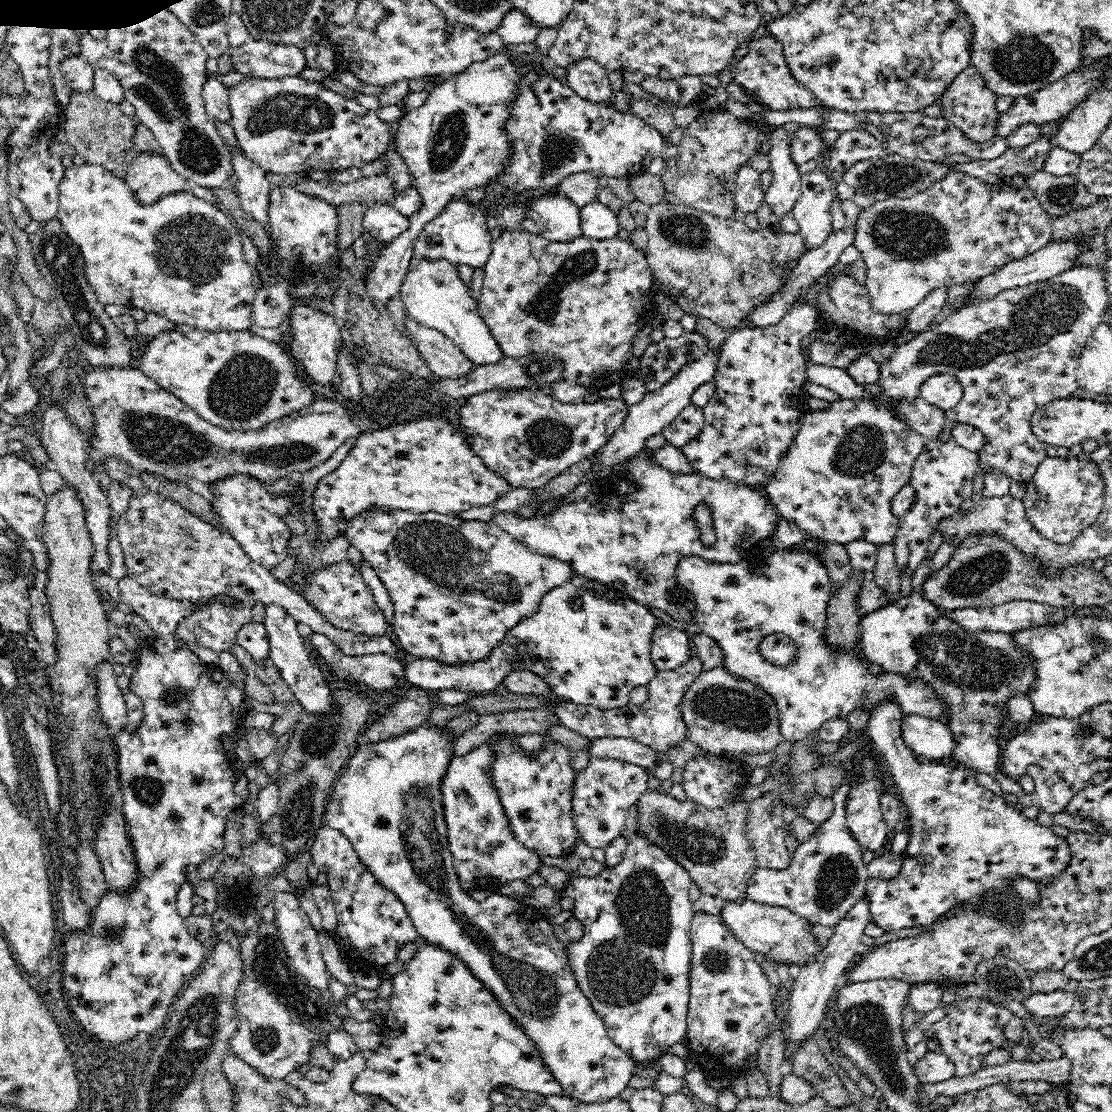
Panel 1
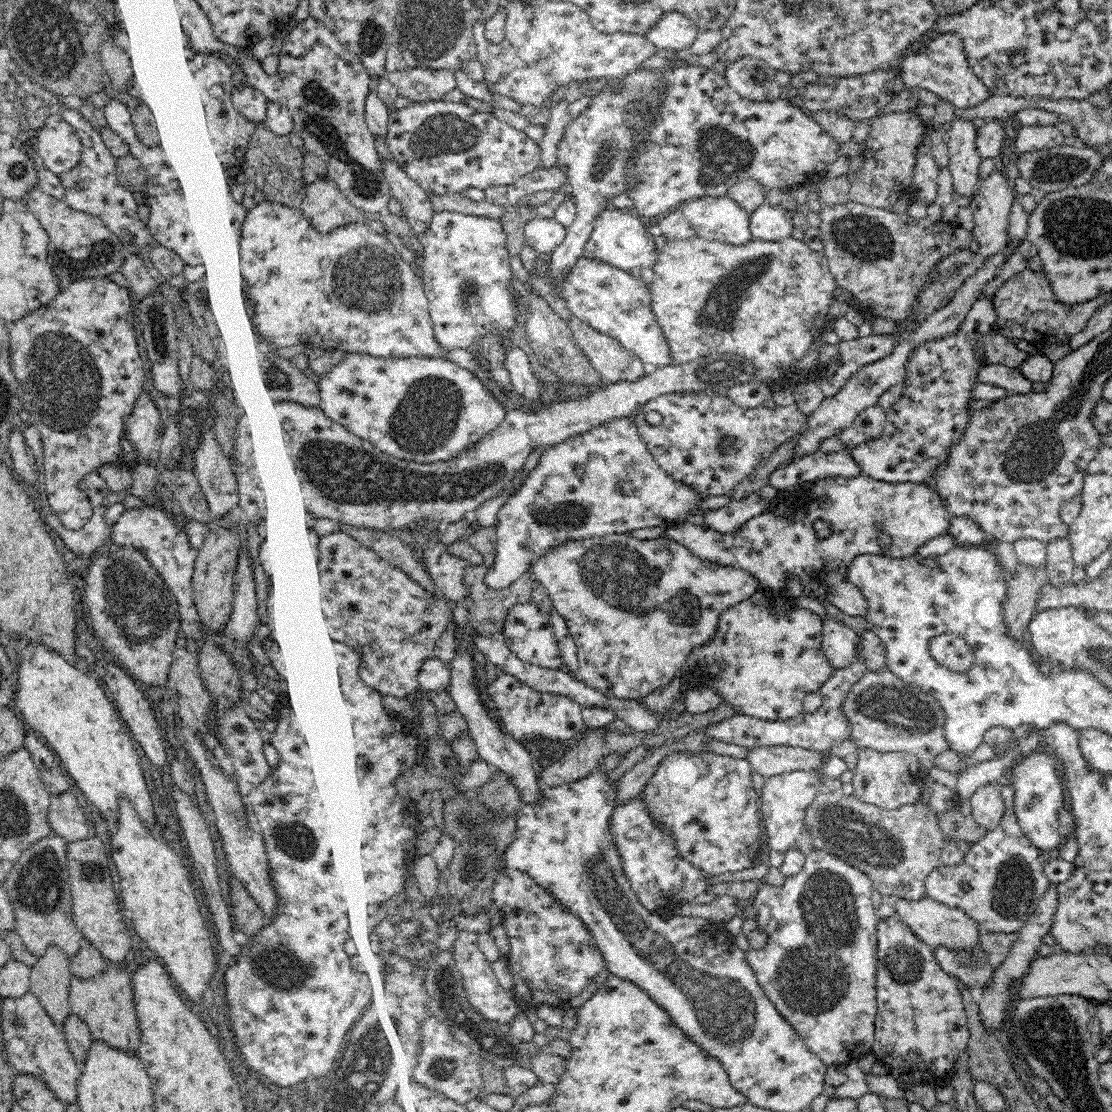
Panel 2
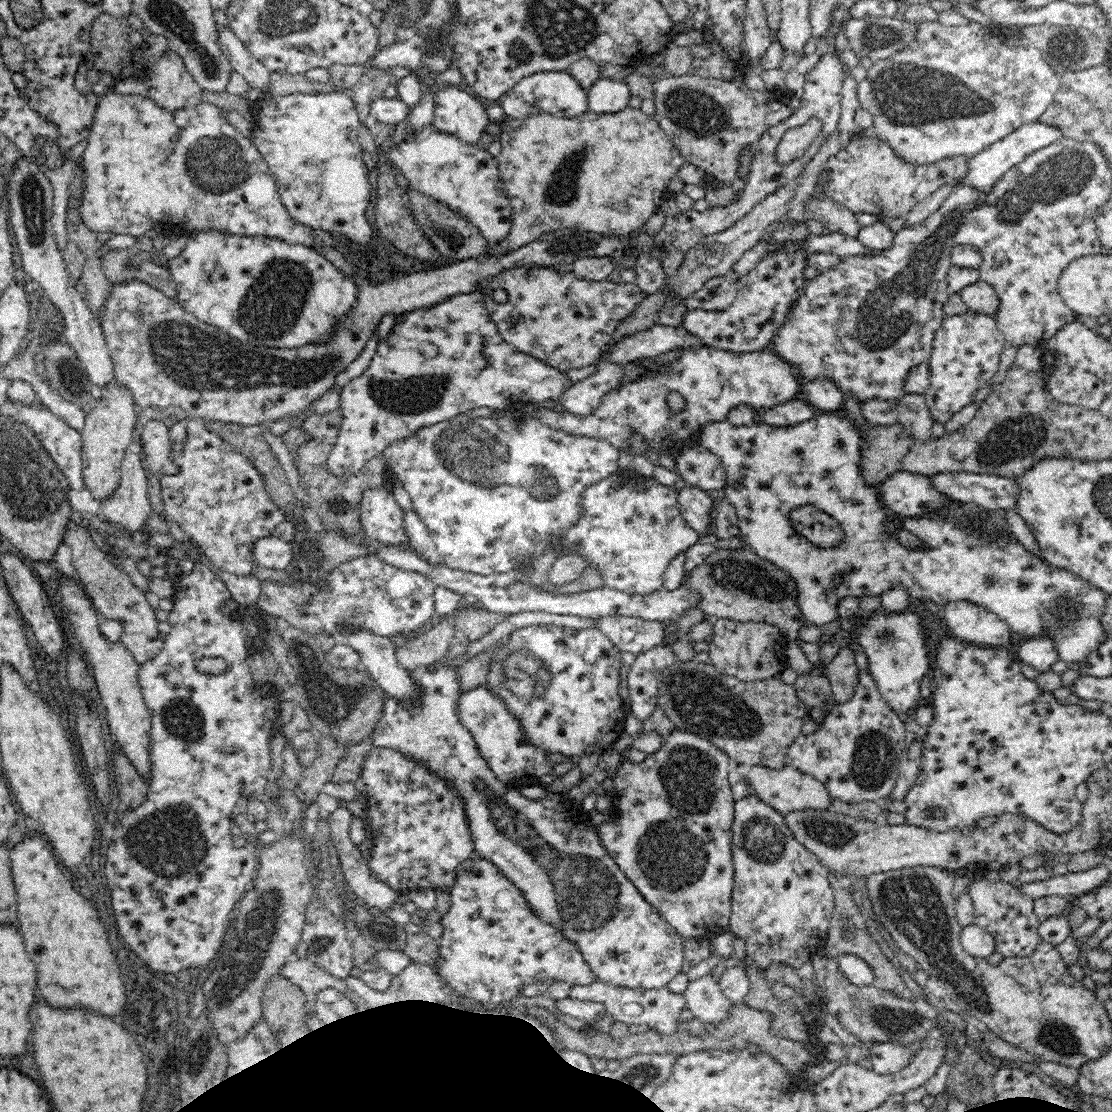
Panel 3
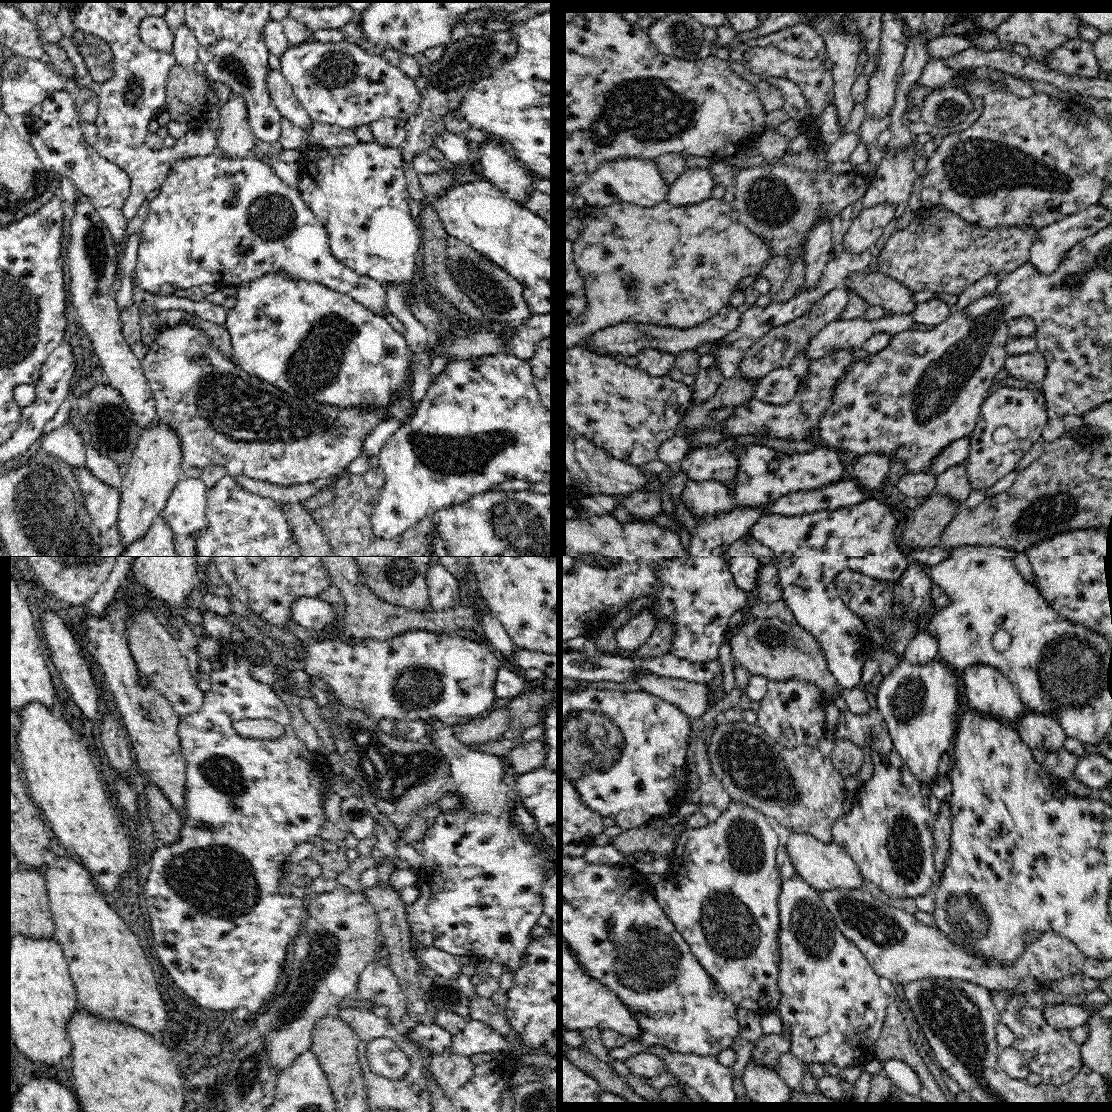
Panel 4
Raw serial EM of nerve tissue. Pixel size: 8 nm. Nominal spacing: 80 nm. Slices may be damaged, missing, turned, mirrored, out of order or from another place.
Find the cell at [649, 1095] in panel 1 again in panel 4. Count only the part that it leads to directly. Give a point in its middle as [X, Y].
[765, 1087]

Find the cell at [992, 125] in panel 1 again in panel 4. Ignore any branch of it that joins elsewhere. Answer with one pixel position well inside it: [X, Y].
[1046, 22]

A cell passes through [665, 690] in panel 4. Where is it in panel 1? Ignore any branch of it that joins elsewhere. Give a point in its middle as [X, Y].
[639, 754]

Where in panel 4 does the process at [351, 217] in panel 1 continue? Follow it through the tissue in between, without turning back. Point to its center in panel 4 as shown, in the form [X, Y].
[466, 62]

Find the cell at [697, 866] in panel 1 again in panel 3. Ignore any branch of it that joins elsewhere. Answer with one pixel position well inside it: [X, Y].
[755, 722]

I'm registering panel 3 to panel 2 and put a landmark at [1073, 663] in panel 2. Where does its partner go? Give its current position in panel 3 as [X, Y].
[931, 529]

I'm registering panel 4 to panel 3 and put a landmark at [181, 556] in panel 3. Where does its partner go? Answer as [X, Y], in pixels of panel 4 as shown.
[224, 615]

